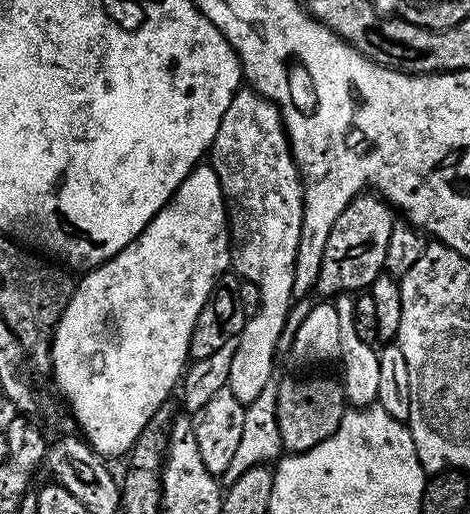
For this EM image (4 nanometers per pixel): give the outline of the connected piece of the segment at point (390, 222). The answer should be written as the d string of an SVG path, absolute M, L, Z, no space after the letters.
M375 194L358 196L349 205L345 214L337 218L325 246L317 281L318 295L323 295L320 297L335 298L331 296L343 296L346 292L363 294L375 285L377 278L385 272L389 242L397 236L395 216L396 209Z

